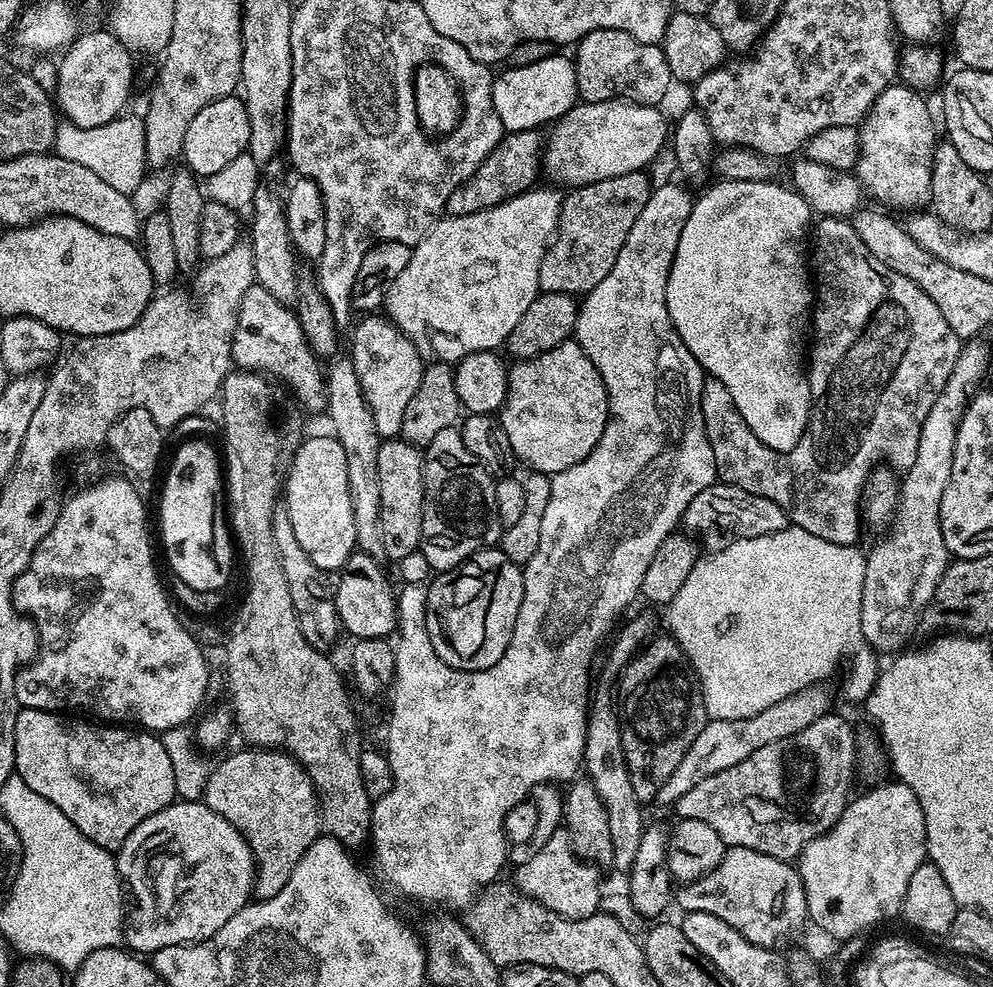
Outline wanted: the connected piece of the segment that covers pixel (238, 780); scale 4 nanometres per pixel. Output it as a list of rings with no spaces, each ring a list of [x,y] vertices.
[[[244,750],[213,767],[203,792],[203,803],[222,814],[250,846],[256,859],[256,900],[269,900],[290,882],[294,866],[322,832],[316,787],[293,756],[279,750]]]

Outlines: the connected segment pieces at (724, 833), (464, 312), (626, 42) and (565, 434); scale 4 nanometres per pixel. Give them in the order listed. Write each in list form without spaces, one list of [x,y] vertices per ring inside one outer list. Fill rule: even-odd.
[[[829,714],[818,718],[818,722],[810,722],[806,730],[798,730],[798,734],[782,742],[770,742],[770,746],[754,750],[746,762],[730,766],[730,770],[722,770],[722,774],[702,778],[694,790],[686,790],[686,794],[676,800],[674,811],[681,820],[697,820],[706,822],[706,826],[714,826],[725,845],[758,850],[792,862],[810,841],[826,834],[838,822],[853,791],[852,771],[855,773],[857,768],[858,735],[846,717]]]
[[[533,186],[512,200],[478,210],[478,214],[445,215],[412,248],[406,270],[398,274],[386,293],[386,315],[416,343],[421,353],[428,354],[432,348],[428,341],[431,332],[453,336],[465,353],[490,352],[499,349],[499,344],[507,345],[508,335],[518,326],[518,318],[526,314],[530,302],[541,293],[538,274],[548,245],[560,227],[561,193],[556,193],[559,191],[552,186],[540,187]]]
[[[599,28],[575,45],[576,91],[581,101],[633,100],[635,104],[663,105],[668,87],[674,84],[666,54],[660,44],[638,42],[622,30]]]
[[[569,338],[554,346],[554,350],[513,363],[509,367],[508,393],[498,419],[521,465],[529,464],[527,467],[534,472],[555,474],[582,462],[594,450],[594,446],[598,446],[608,421],[606,386],[582,346]]]

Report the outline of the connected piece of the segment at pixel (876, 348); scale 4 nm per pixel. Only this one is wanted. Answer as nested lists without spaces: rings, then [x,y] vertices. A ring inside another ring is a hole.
[[[826,216],[817,219],[814,224],[814,236],[816,232],[816,249],[811,249],[810,260],[814,265],[814,315],[810,320],[810,328],[814,335],[810,340],[810,355],[806,360],[808,381],[810,382],[810,394],[812,395],[812,413],[808,415],[808,425],[794,450],[772,453],[764,443],[746,426],[742,414],[738,414],[738,406],[734,406],[734,398],[730,398],[730,390],[722,386],[720,380],[705,379],[702,390],[702,418],[706,438],[714,450],[714,462],[716,463],[717,477],[725,484],[733,484],[750,494],[758,494],[762,498],[770,498],[770,502],[778,502],[782,510],[788,515],[789,521],[795,527],[806,530],[806,534],[814,534],[814,538],[826,538],[826,542],[835,544],[857,543],[862,529],[862,501],[864,490],[868,487],[868,478],[872,475],[872,469],[881,462],[887,462],[893,469],[907,470],[914,466],[914,458],[918,458],[918,438],[922,434],[922,422],[926,422],[926,416],[930,414],[930,408],[934,402],[938,402],[938,394],[946,386],[950,378],[950,370],[954,370],[954,362],[958,362],[958,354],[962,347],[960,337],[946,326],[946,318],[942,318],[942,310],[926,298],[926,294],[910,278],[890,270],[890,266],[882,266],[870,250],[866,250],[866,242],[858,236],[858,230],[847,219],[835,216]]]

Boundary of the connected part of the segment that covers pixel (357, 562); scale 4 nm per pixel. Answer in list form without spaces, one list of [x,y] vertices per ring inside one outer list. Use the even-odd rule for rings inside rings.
[[[362,551],[353,552],[344,563],[342,571],[334,584],[336,610],[340,615],[340,627],[356,640],[376,638],[382,640],[391,637],[397,631],[396,602],[397,589],[392,589],[388,576],[384,573],[385,565]],[[392,632],[392,633],[391,633]]]

